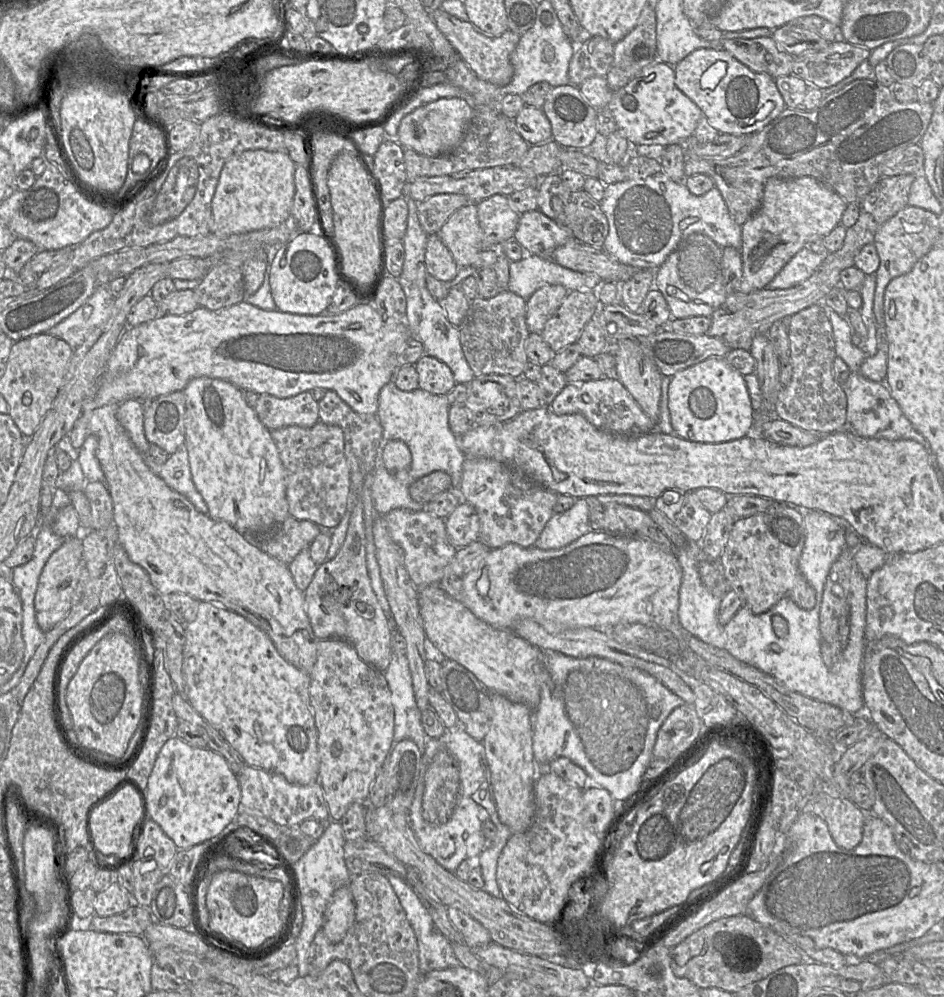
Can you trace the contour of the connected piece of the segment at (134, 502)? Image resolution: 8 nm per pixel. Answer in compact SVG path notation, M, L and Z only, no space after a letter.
M118 405L96 408L91 414L89 429L90 435L98 439L95 455L112 498L118 539L130 560L148 573L151 583L163 596L187 594L200 602L218 604L245 617L268 635L287 662L309 675L316 663L319 639L312 631L305 610L304 593L295 585L288 565L269 556L229 523L198 511L185 496L172 490L154 474L118 422L117 408Z

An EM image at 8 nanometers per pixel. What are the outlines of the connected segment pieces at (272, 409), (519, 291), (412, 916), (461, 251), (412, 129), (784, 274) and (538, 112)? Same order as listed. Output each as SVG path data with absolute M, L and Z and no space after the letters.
M302 392L289 398L259 395L254 410L269 430L287 426L310 428L319 422L318 402L310 392Z
M528 254L520 261L511 262L509 267L509 283L507 289L524 299L528 299L537 289L546 285L561 285L569 292L597 291L605 281L596 274L586 274L562 267L552 260L542 259Z
M387 875L386 877L415 933L418 944L420 979L421 975L429 971L461 965L454 954L452 944L437 929L431 915L415 891L405 880L397 876Z
M470 203L456 210L437 235L448 248L459 268L471 266L475 256L483 250L483 233L478 223L477 203Z
M441 98L425 104L402 118L396 140L420 155L436 157L452 151L464 137L473 107L462 98Z
M802 248L763 289L788 289L802 283L815 272L825 257Z
M525 106L513 123L517 132L529 146L552 140L550 121L541 108Z

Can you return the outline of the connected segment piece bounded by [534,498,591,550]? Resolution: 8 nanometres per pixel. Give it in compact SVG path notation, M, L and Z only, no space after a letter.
M578 498L567 511L555 513L534 546L542 550L563 548L590 531L589 499Z

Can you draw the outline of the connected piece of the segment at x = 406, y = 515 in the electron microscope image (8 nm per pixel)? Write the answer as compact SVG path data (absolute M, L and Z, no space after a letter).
M402 508L388 512L383 519L392 540L403 550L404 564L414 585L417 588L438 585L445 568L458 550L448 539L445 519L426 511L415 512Z

